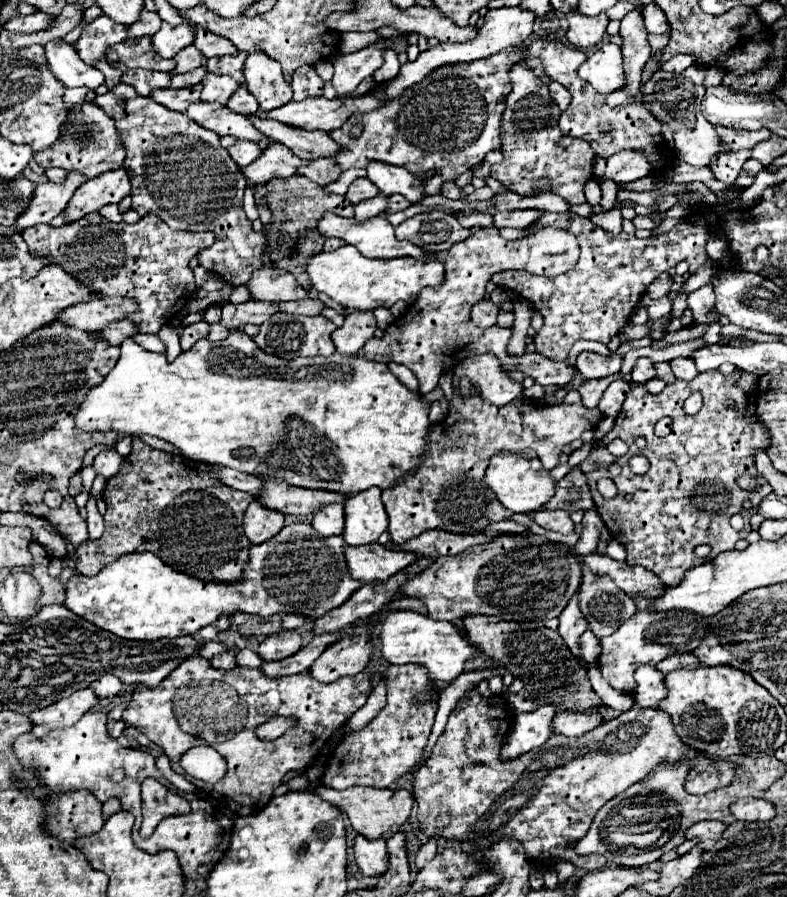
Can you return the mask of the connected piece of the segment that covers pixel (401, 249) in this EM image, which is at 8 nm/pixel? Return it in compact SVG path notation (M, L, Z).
M326 214L320 224L318 224L318 230L324 234L324 236L336 236L336 238L342 238L346 244L352 244L356 246L366 258L396 258L396 256L412 256L416 260L440 260L440 254L434 254L434 252L424 252L422 248L410 244L410 242L400 242L396 240L394 236L394 226L384 220L382 216L374 216L374 218L368 218L364 222L358 222L356 218L340 218L336 214Z

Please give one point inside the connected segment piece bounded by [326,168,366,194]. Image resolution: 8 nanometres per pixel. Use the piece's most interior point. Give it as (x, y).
(340, 186)

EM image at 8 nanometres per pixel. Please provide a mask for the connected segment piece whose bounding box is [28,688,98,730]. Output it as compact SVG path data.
M90 688L76 690L68 698L62 698L58 702L50 704L48 708L30 712L28 718L32 720L32 724L40 724L40 726L46 726L48 730L56 730L56 728L72 726L94 704L98 704L98 698L94 696L94 692Z

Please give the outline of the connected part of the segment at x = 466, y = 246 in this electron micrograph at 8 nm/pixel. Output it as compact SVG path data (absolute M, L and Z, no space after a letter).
M480 228L470 238L454 244L450 252L444 252L446 282L438 288L424 288L414 304L408 306L406 314L396 318L382 338L370 338L366 346L356 356L374 362L398 362L408 366L420 382L420 394L428 394L438 386L444 372L454 368L454 364L476 352L492 352L500 360L502 370L520 370L524 376L534 378L540 386L564 386L574 376L574 366L568 362L546 360L538 352L526 352L522 356L508 354L508 342L512 338L512 328L476 328L468 318L468 296L476 296L476 286L486 286L492 274L500 270L526 270L538 276L564 274L578 262L578 242L566 230L542 228L520 240L500 238L496 228Z

